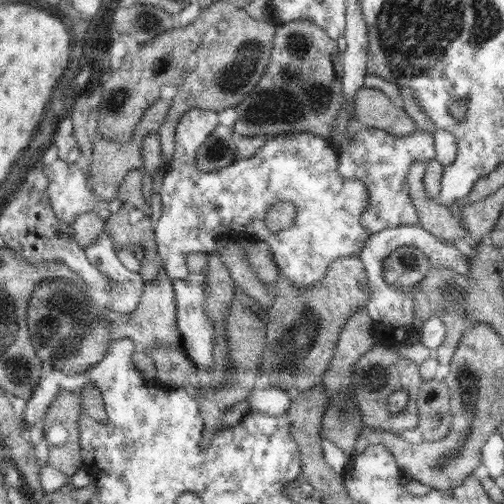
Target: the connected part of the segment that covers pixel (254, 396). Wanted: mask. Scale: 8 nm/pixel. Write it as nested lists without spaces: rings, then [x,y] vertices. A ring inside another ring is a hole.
[[[270,386],[264,390],[252,390],[246,401],[252,411],[284,417],[292,404],[292,396],[280,387]]]

